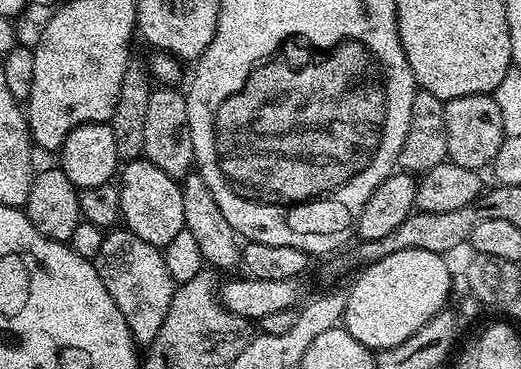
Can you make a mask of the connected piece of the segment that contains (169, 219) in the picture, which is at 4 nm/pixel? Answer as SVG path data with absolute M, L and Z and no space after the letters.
M145 159L128 160L118 174L117 184L121 195L122 224L145 239L145 243L162 247L177 236L177 231L184 229L186 221L180 182L165 175L161 167L153 167L153 163Z

